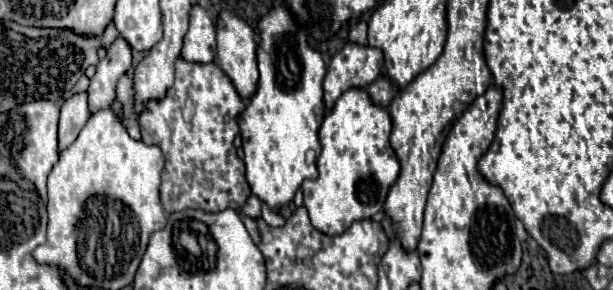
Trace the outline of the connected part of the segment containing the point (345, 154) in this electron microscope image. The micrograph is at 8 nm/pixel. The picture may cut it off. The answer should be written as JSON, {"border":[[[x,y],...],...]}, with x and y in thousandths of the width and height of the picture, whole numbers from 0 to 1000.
{"border":[[[574,300],[574,307],[561,314],[561,321],[551,334],[551,348],[545,355],[545,369],[535,376],[535,390],[532,390],[532,403],[529,403],[529,424],[525,424],[525,438],[522,438],[522,500],[525,500],[525,528],[522,528],[522,541],[519,541],[519,555],[515,555],[515,562],[519,562],[519,617],[499,617],[499,624],[493,631],[496,707],[499,707],[499,721],[502,721],[502,741],[506,741],[509,776],[512,776],[519,797],[535,803],[535,810],[551,810],[551,803],[564,797],[577,762],[584,762],[584,755],[604,755],[604,748],[610,748],[617,728],[626,721],[626,693],[630,693],[633,652],[643,638],[646,610],[653,603],[653,555],[649,555],[643,514],[636,507],[636,452],[639,452],[639,410],[636,410],[633,376],[623,369],[623,362],[613,362],[613,355],[600,334],[600,314],[591,307],[591,300]]]}

